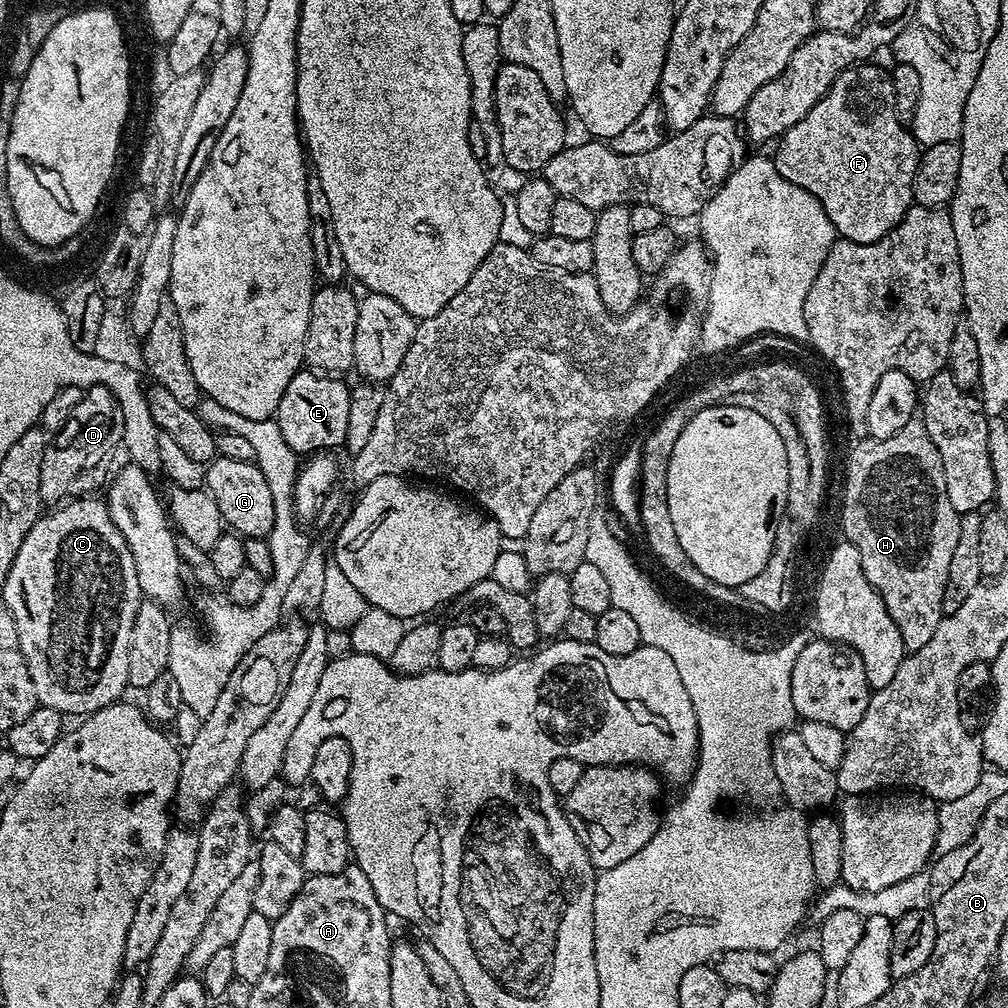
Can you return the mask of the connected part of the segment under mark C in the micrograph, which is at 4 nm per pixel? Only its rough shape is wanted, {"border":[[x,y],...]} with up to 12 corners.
{"border":[[100,498],[26,534],[3,607],[37,701],[128,688],[142,593]]}

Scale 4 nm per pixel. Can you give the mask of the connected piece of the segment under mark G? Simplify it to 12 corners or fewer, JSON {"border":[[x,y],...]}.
{"border":[[217,455],[206,488],[225,525],[267,538],[274,494],[254,462]]}

